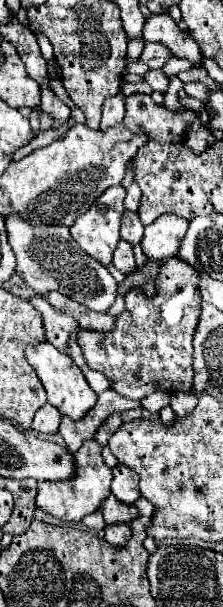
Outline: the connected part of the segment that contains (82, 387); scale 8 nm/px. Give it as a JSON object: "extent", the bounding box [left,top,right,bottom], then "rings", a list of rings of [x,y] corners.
{"extent":[25,342,97,420],"rings":[[[47,342],[37,344],[37,346],[27,346],[25,354],[47,390],[47,402],[55,406],[63,416],[69,416],[71,420],[79,420],[95,406],[97,394],[91,390],[83,372],[77,368],[77,364],[67,354],[61,354],[53,344],[47,344]]]}

